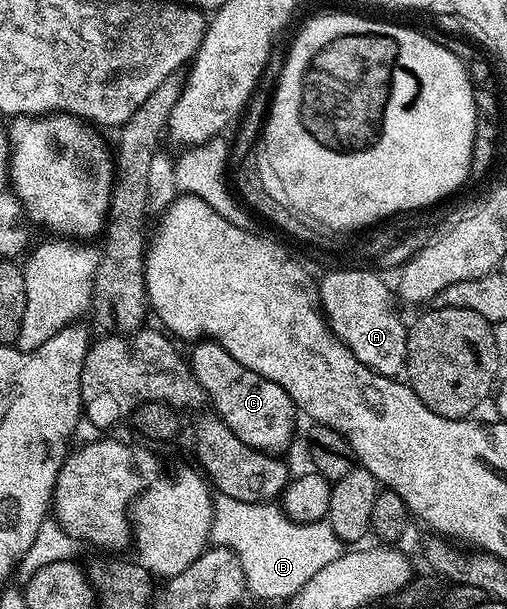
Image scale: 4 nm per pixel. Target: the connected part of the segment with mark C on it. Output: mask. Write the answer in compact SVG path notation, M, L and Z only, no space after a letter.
M204 338L193 343L191 348L190 365L192 373L204 388L211 406L213 404L216 407L214 409L215 415L223 420L224 425L235 436L242 438L252 448L273 454L279 453L281 451L279 448L284 448L291 442L292 435L296 432L298 409L290 398L290 394L286 394L286 390L282 386L278 386L278 382L266 378L261 372L255 372L246 366L242 366L242 362L238 362L238 358L234 358L234 354L227 352L217 341Z

